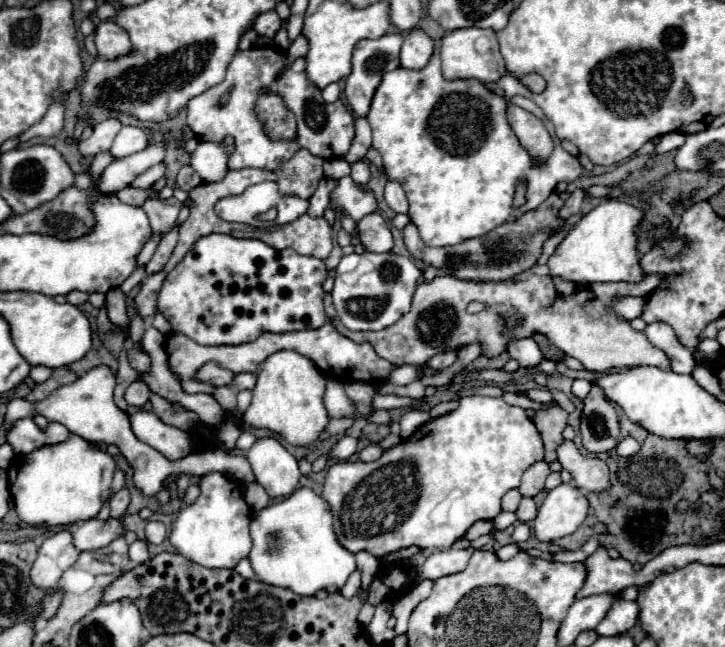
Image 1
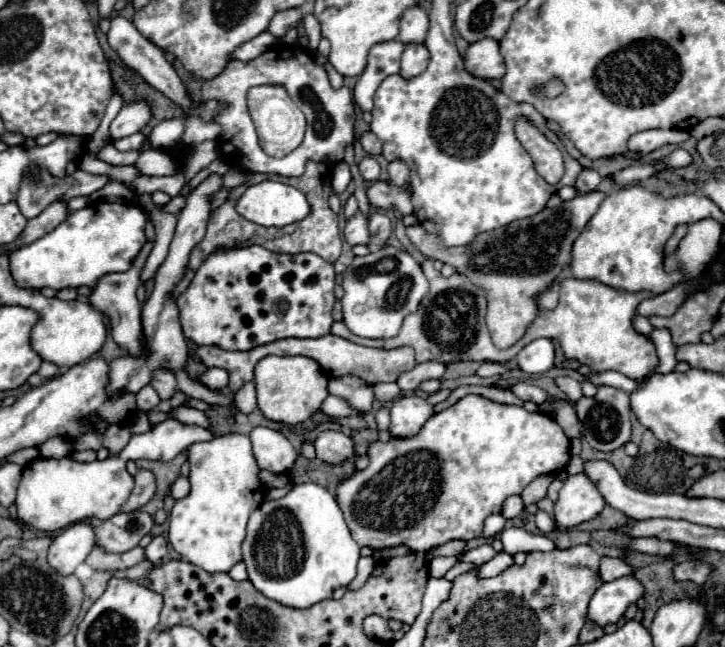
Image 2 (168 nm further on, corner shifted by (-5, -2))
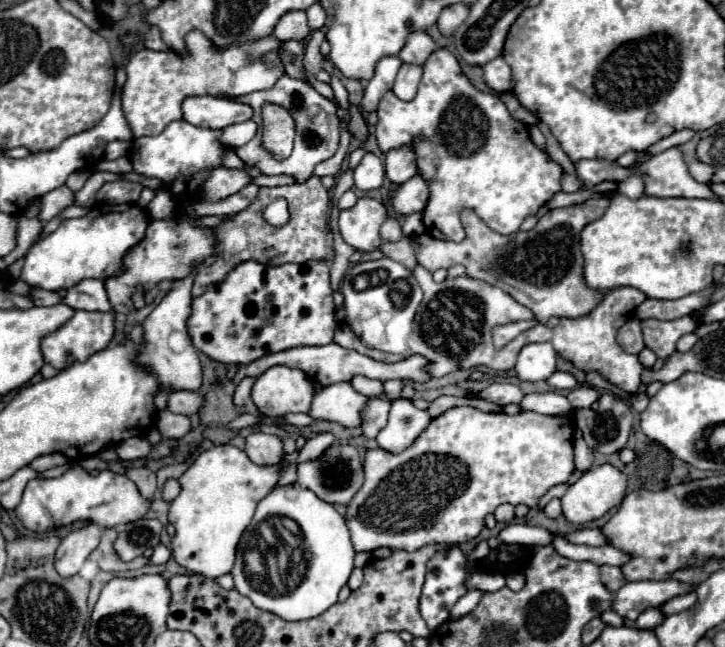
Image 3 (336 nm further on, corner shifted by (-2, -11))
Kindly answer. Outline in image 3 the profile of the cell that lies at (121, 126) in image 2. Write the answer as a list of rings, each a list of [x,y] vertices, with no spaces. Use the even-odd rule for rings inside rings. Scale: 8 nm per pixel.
[[[194,29],[186,35],[186,53],[176,51],[152,51],[152,49],[140,49],[132,55],[132,59],[126,65],[128,79],[122,87],[122,109],[126,115],[126,121],[134,133],[134,137],[146,137],[146,135],[158,135],[164,131],[164,127],[172,121],[182,119],[182,101],[186,97],[198,97],[198,95],[212,95],[212,97],[242,97],[252,91],[270,89],[286,71],[284,63],[280,59],[280,39],[274,39],[274,35],[268,35],[266,39],[256,39],[250,43],[240,43],[234,47],[214,47],[202,31]]]

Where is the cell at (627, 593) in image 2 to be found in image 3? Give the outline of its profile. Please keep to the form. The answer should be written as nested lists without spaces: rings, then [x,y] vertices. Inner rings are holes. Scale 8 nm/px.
[[[676,579],[624,583],[618,589],[616,599],[612,601],[612,609],[618,615],[634,621],[642,611],[646,611],[650,607],[660,607],[668,599],[678,597],[678,595],[686,595],[694,589],[696,589],[694,585],[684,583],[684,581],[676,581]]]

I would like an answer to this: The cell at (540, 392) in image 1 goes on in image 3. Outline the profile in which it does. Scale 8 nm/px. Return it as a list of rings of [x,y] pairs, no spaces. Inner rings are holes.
[[[492,383],[490,387],[482,389],[476,397],[496,405],[508,405],[508,403],[520,403],[524,393],[520,391],[518,385],[512,385],[512,383]]]

